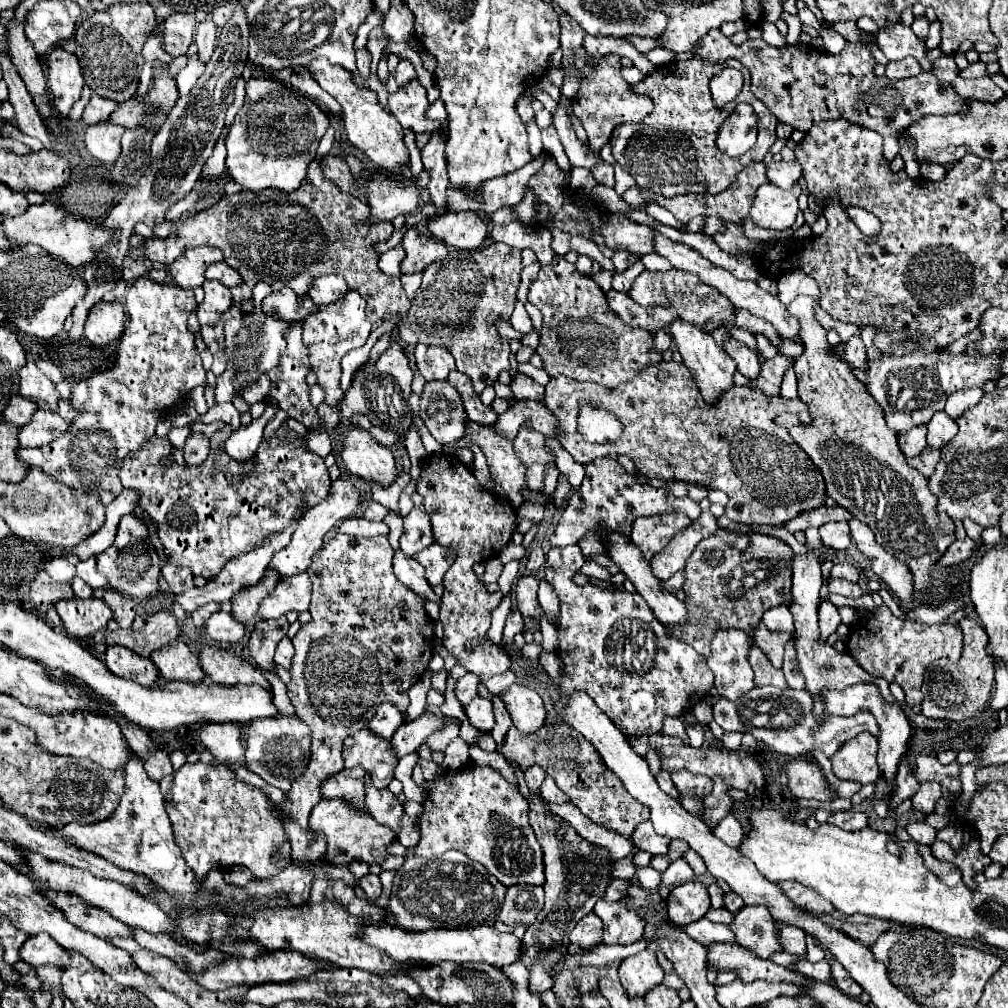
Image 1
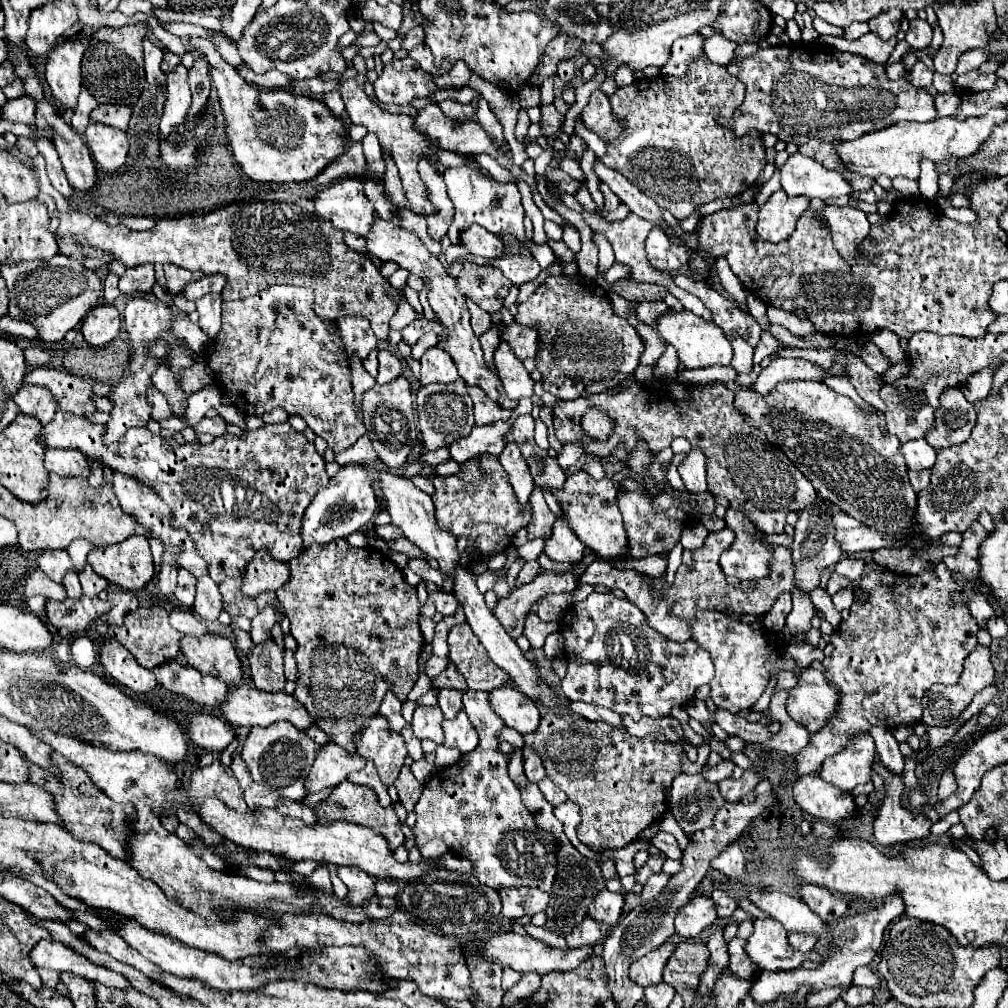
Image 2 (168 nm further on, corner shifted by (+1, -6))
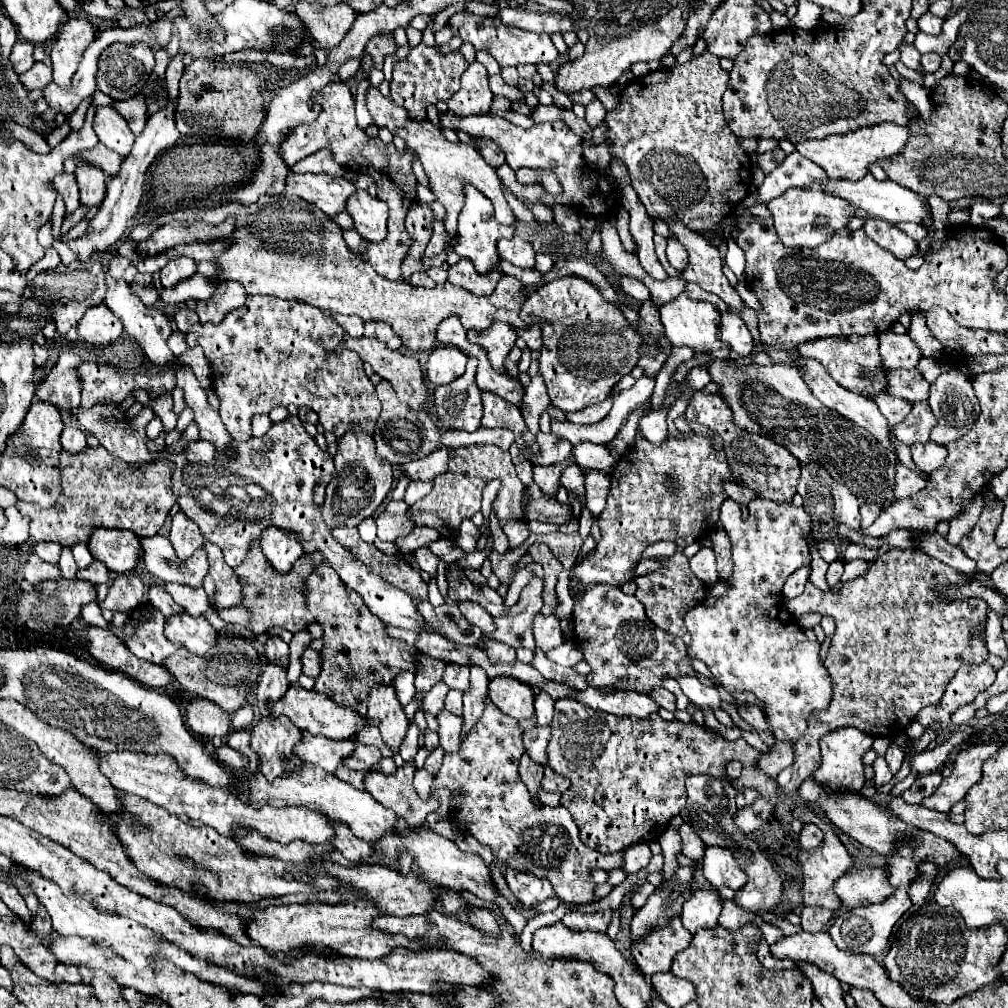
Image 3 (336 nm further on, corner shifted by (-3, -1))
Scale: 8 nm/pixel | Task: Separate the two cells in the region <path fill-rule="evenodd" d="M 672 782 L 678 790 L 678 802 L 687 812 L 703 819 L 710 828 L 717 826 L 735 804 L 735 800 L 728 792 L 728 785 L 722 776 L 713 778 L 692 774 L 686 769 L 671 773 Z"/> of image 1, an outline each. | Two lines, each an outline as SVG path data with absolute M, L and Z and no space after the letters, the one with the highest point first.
M686 769L671 773L672 782L678 790L678 802L687 812L703 819L703 797L712 793L713 783L708 776L692 774Z
M713 776L711 783L713 783L712 793L703 797L703 821L713 829L719 821L723 820L723 817L731 813L735 800L728 793L731 786L722 776Z

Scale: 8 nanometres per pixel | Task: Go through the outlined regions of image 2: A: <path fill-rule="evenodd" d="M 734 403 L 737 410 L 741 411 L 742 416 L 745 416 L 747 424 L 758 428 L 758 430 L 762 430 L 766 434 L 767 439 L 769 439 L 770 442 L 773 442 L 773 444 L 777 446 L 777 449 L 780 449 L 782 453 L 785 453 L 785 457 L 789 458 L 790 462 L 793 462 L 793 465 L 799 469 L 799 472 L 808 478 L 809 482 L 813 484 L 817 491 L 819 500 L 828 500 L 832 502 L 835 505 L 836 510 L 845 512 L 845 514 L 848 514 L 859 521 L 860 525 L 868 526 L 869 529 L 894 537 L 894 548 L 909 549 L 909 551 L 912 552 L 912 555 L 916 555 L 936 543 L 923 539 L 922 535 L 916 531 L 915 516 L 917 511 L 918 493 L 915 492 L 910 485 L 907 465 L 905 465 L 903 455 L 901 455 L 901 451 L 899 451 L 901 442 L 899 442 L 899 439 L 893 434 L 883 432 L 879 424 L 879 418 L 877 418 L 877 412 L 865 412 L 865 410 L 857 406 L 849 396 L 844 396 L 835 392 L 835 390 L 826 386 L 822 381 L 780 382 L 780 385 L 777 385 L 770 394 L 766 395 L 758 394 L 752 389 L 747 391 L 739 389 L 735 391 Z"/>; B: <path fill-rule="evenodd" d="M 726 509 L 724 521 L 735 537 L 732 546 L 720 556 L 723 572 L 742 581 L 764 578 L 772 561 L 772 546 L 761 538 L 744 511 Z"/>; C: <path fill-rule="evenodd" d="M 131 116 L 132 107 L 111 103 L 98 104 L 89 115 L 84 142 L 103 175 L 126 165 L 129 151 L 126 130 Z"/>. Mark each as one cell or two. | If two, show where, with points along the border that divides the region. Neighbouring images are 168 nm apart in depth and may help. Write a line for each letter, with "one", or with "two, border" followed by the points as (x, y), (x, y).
A: one
B: one
C: two, border (90, 122), (97, 121), (125, 131)

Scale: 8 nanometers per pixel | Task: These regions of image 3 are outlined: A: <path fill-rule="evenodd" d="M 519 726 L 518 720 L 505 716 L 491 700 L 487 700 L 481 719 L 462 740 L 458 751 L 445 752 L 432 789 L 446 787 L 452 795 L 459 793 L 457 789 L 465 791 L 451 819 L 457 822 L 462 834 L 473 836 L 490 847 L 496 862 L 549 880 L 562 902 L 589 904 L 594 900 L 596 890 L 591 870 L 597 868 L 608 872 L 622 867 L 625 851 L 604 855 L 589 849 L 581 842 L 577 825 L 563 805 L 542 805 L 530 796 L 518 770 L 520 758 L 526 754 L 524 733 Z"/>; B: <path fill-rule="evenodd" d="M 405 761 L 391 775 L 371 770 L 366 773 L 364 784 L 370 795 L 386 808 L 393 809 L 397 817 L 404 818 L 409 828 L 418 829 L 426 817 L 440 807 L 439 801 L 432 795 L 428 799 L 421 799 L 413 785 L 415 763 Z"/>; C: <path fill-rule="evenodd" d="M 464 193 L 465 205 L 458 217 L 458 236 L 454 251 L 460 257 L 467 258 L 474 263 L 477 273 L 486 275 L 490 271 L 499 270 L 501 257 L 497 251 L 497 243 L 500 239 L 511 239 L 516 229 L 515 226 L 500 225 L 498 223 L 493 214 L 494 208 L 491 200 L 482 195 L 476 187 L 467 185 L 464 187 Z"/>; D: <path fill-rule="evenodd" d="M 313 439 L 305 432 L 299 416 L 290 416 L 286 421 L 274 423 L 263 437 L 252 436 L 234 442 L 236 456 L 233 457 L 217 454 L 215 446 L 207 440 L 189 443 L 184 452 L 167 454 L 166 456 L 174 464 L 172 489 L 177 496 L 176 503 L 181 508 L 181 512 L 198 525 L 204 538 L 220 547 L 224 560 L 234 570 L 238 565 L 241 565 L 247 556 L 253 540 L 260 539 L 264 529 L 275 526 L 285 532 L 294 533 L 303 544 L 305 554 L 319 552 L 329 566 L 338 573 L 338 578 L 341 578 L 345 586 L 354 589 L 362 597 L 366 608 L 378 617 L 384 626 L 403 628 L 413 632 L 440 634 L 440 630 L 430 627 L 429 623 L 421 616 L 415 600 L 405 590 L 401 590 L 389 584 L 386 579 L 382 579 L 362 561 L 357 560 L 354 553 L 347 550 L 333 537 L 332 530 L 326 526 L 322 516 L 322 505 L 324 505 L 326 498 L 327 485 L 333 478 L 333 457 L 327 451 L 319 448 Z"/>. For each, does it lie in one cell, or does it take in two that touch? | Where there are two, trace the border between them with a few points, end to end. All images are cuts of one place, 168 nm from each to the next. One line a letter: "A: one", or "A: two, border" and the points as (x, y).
A: one
B: one
C: one
D: one

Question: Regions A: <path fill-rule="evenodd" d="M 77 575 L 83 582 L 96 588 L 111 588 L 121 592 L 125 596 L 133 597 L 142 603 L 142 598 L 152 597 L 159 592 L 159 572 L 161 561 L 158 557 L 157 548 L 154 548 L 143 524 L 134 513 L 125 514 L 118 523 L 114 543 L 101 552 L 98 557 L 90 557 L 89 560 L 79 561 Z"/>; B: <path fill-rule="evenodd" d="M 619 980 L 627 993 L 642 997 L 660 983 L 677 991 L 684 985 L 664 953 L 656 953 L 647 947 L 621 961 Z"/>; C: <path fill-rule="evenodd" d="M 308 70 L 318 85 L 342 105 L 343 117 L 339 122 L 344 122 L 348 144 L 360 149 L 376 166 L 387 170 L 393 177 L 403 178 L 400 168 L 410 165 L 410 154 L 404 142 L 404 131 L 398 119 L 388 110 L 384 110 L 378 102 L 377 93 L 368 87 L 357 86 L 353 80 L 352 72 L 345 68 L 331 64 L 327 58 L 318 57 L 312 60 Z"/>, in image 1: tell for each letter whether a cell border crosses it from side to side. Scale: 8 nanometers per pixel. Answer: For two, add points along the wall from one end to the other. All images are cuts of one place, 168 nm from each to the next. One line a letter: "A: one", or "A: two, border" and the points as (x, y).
A: two, border (96, 557), (96, 568), (107, 579), (108, 587)
B: two, border (657, 953), (656, 960), (663, 972), (661, 982)
C: one

